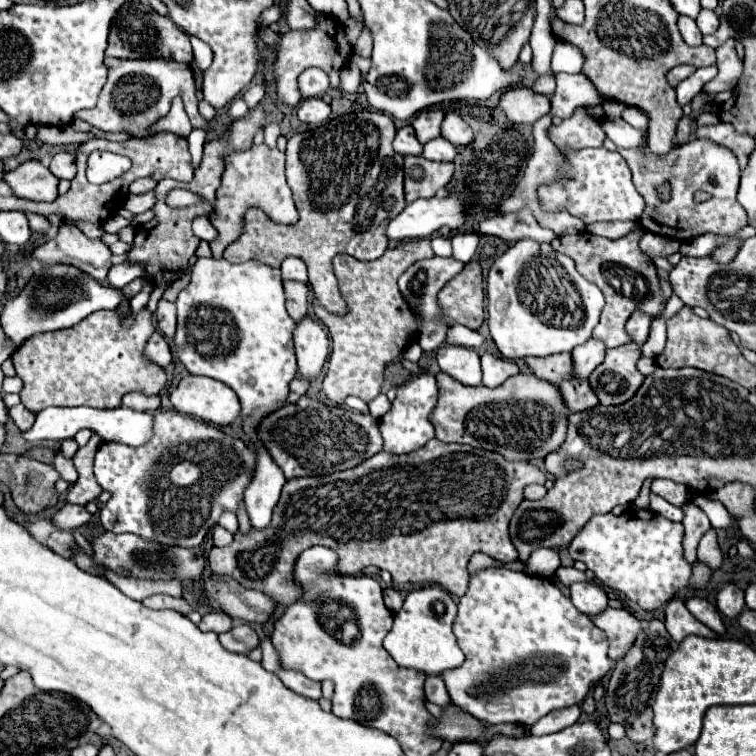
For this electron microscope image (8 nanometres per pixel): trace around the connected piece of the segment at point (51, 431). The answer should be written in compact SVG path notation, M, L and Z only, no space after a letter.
M48 407L36 415L36 423L22 433L29 442L42 442L44 439L61 442L73 438L82 429L90 429L104 441L116 441L130 447L140 447L152 437L152 413L142 413L126 407L118 409L95 409L92 407Z

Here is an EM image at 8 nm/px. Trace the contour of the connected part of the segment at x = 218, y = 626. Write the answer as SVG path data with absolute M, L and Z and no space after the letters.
M206 613L200 621L200 631L214 631L214 633L226 633L232 627L232 619L224 613Z

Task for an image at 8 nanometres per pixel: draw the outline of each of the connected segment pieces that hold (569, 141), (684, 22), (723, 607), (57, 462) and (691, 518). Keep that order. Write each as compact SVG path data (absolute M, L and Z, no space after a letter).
M576 109L572 117L564 119L558 127L548 129L548 137L558 147L584 149L584 147L600 147L606 139L600 121L588 117L582 109Z
M682 15L682 17L678 17L678 27L680 27L680 33L688 45L702 45L702 33L696 27L694 19L688 19Z
M728 583L726 587L722 587L718 591L718 609L726 615L726 617L738 617L744 611L744 591L740 587L736 587L734 583Z
M56 453L54 455L54 469L60 473L60 477L62 479L66 479L66 481L70 481L70 483L74 483L76 479L78 479L78 473L76 473L76 467L74 467L74 463L72 463L72 459L68 459L68 457L64 457L62 453Z
M686 501L684 503L684 519L682 519L682 525L686 527L686 535L684 535L684 559L688 563L694 563L696 561L696 547L698 547L698 541L700 537L712 527L706 513L694 505L692 501Z

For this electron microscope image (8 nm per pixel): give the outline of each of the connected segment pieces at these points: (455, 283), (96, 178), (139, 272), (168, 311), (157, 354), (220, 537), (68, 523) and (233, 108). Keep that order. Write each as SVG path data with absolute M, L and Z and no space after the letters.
M466 263L466 267L440 291L438 299L444 309L446 323L460 323L468 329L478 329L484 321L484 287L480 263Z
M94 151L88 159L88 181L90 183L108 183L120 175L124 175L130 167L128 157L118 157L114 153L100 153Z
M124 259L122 263L118 263L118 265L114 265L112 269L110 269L110 273L108 273L108 283L112 285L112 287L116 287L116 289L122 289L122 287L126 287L130 281L134 281L134 279L142 279L144 277L144 265L134 265L130 259Z
M160 299L156 317L158 317L158 327L160 327L160 331L162 331L168 339L172 339L174 333L176 333L176 305L174 305L172 301Z
M156 331L156 335L152 335L146 343L146 349L144 349L144 355L152 361L152 363L158 363L160 367L166 367L170 361L172 361L172 353L170 353L170 347L166 343L166 339Z
M214 525L212 539L214 539L214 545L228 545L228 543L232 543L232 533L220 525Z
M66 503L62 509L58 509L58 511L54 513L52 523L54 523L54 527L58 527L58 529L72 531L72 529L76 529L76 527L86 525L90 519L92 519L92 515L86 511L86 507Z
M242 97L234 99L234 101L230 103L230 109L228 109L228 113L230 113L230 117L232 117L232 119L238 119L238 117L244 117L244 115L248 113L248 107L246 107L244 99L242 99Z

